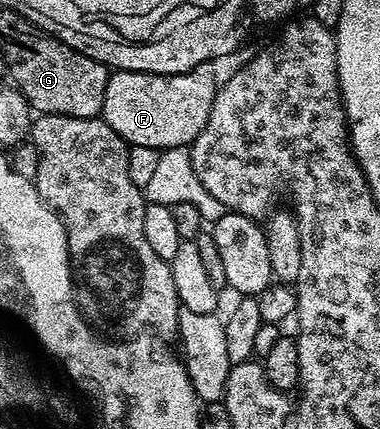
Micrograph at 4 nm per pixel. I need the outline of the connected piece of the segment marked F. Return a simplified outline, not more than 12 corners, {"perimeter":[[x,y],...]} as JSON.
{"perimeter":[[114,70],[101,117],[134,148],[188,148],[219,86]]}

